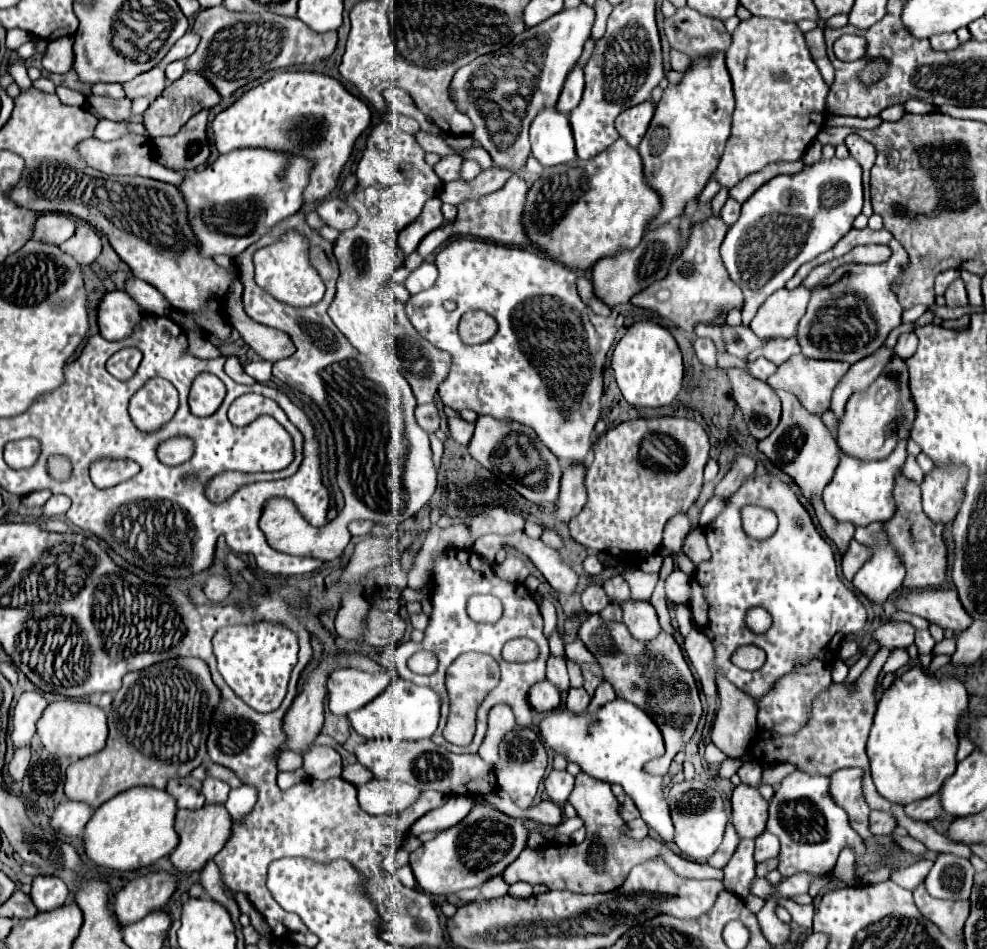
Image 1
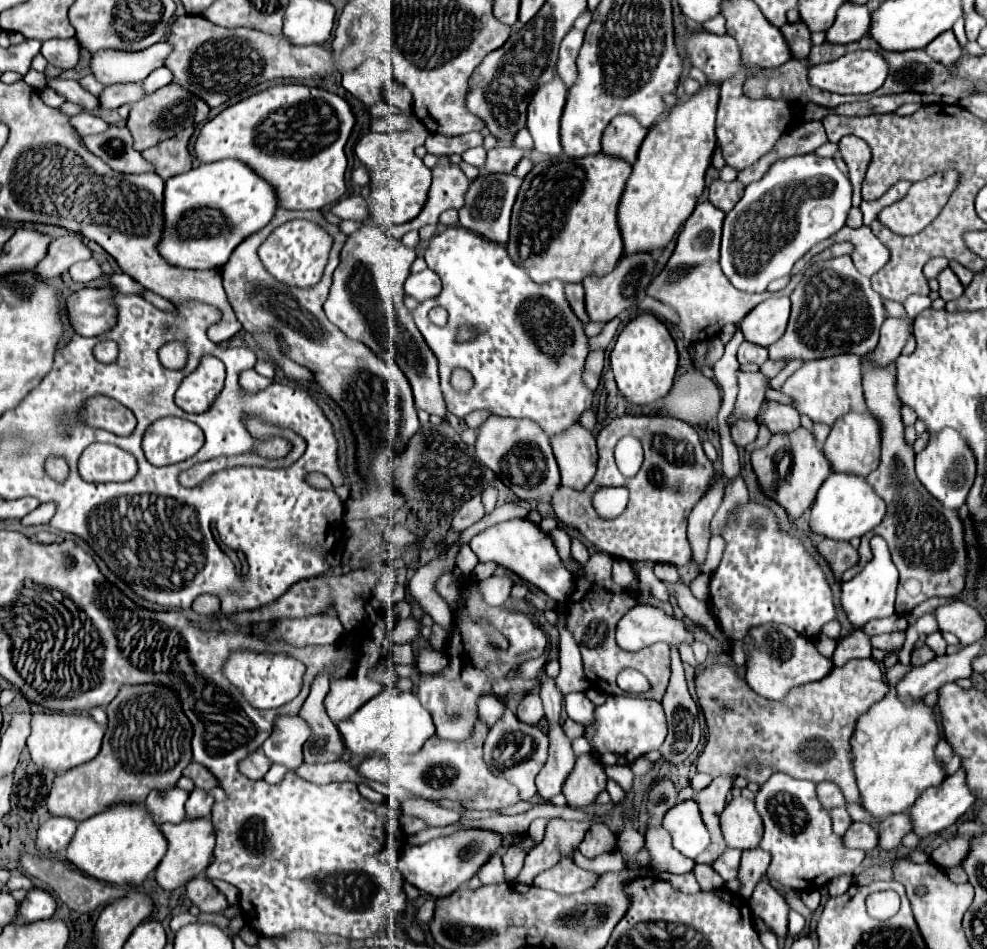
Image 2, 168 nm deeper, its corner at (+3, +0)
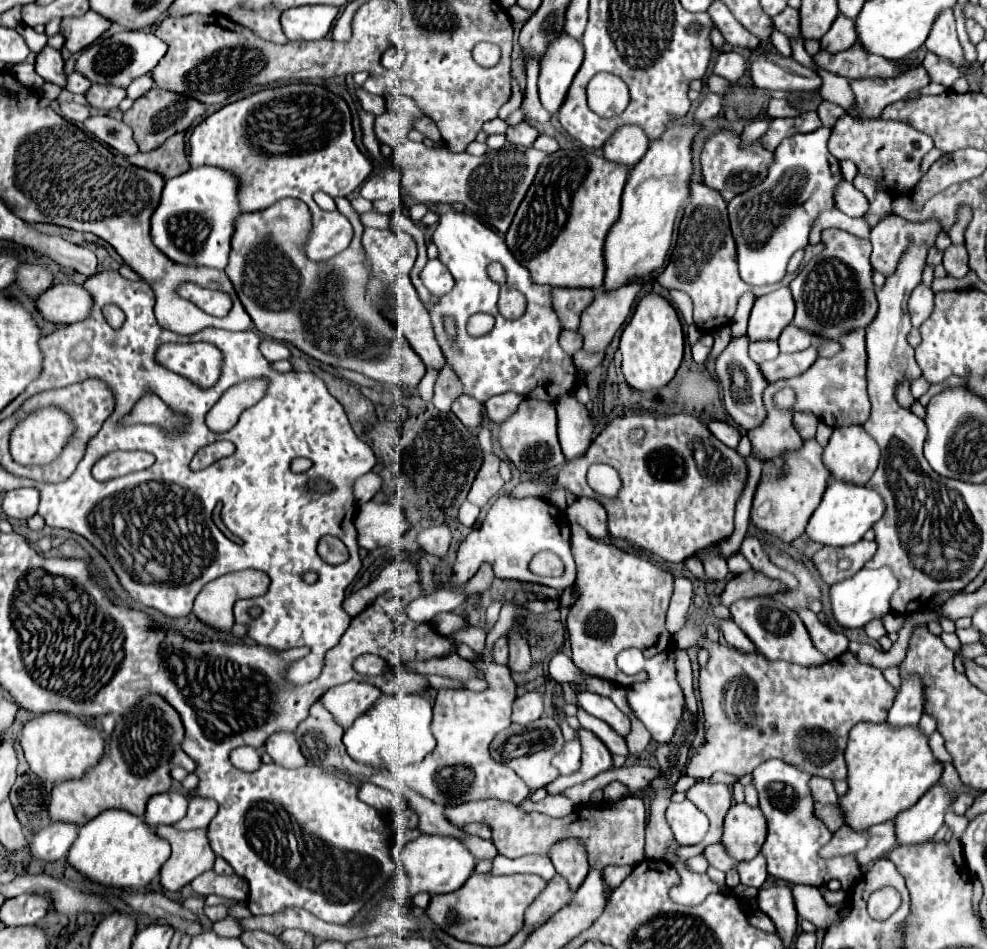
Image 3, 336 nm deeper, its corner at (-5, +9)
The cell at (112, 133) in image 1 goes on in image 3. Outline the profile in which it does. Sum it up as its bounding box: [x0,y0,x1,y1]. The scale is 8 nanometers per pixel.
[59,102,91,124]

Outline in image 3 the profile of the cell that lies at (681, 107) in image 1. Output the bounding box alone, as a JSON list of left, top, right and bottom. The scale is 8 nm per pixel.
[603,124,699,292]

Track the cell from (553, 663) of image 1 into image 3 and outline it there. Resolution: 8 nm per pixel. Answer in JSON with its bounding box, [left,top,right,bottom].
[553,738,581,774]

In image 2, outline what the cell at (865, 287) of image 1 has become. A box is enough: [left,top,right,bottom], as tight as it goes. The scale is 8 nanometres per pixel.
[769,255,887,363]

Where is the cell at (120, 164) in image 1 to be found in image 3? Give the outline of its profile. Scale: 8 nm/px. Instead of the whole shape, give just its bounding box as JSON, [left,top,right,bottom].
[85,114,139,156]

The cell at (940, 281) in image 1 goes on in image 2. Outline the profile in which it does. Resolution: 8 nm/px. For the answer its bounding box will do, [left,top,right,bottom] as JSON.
[923,257,949,279]

